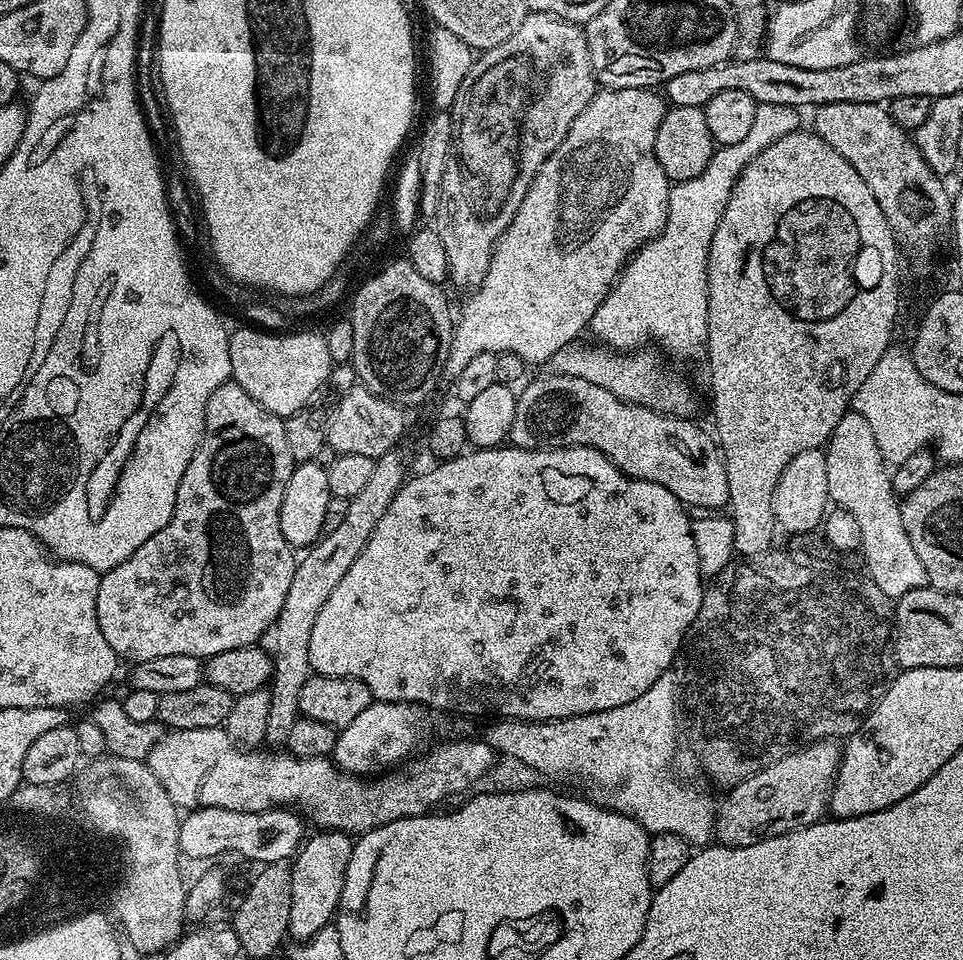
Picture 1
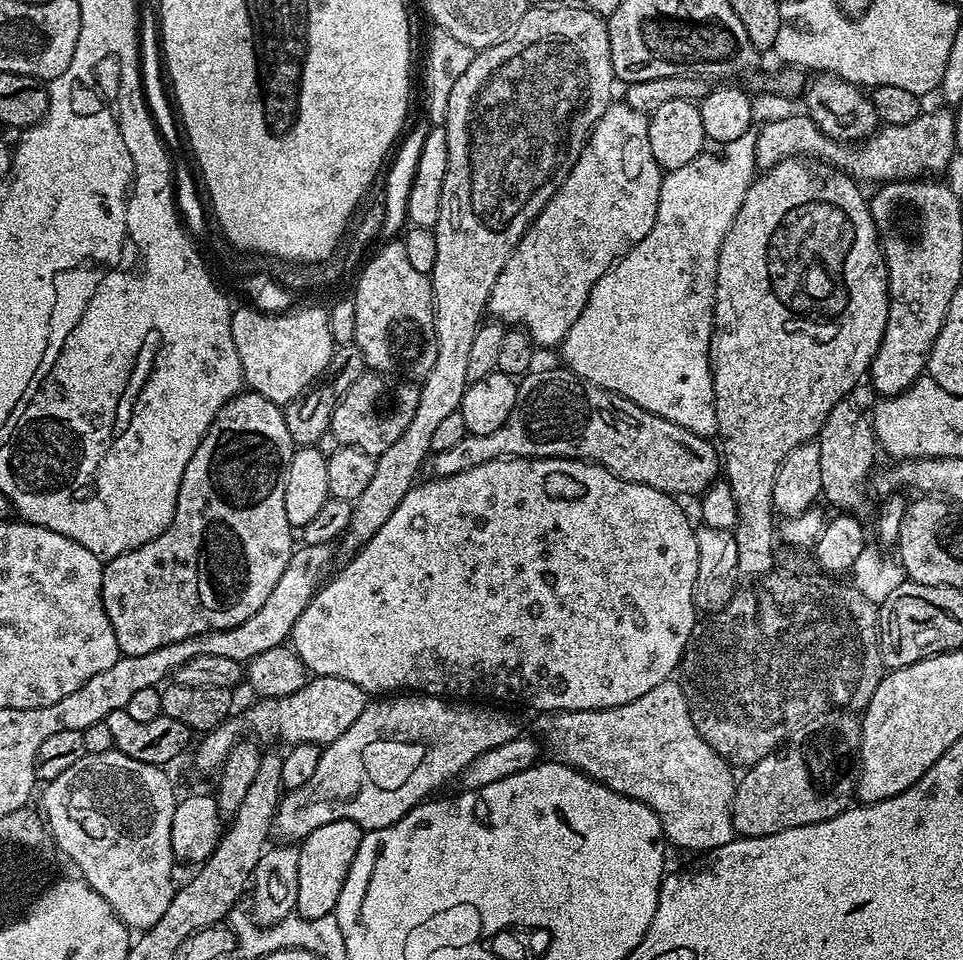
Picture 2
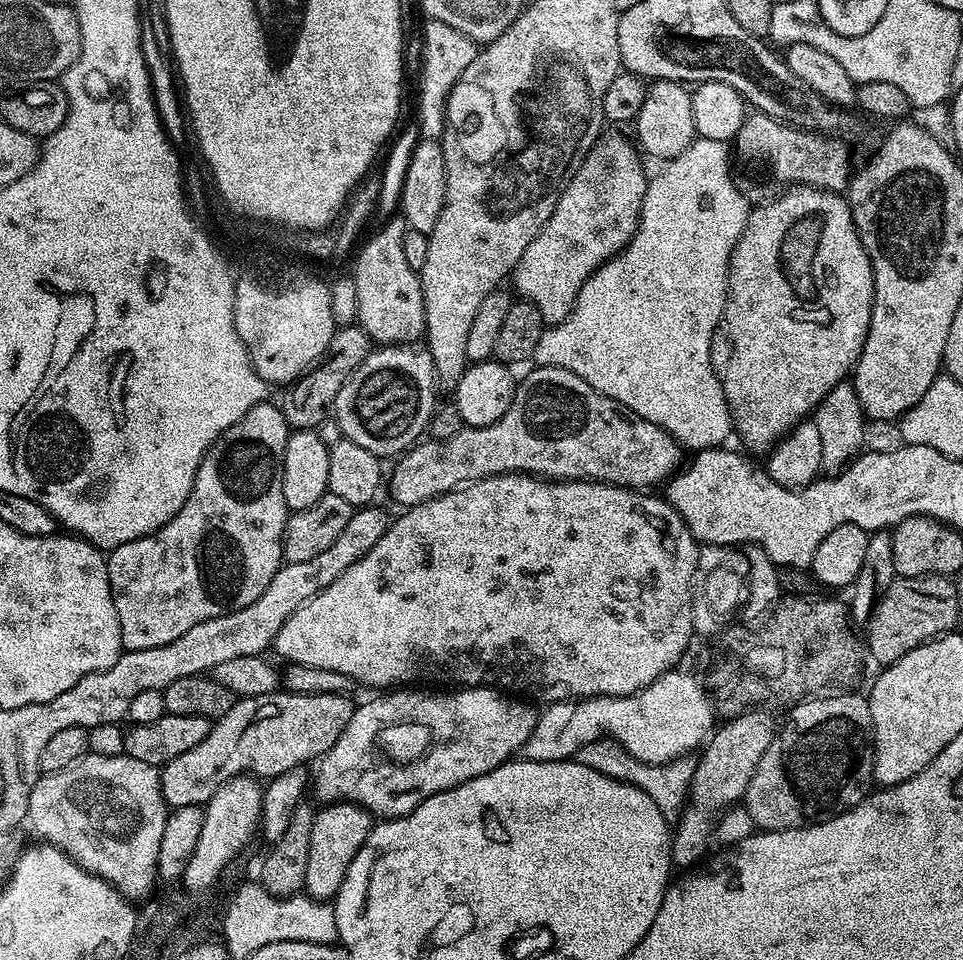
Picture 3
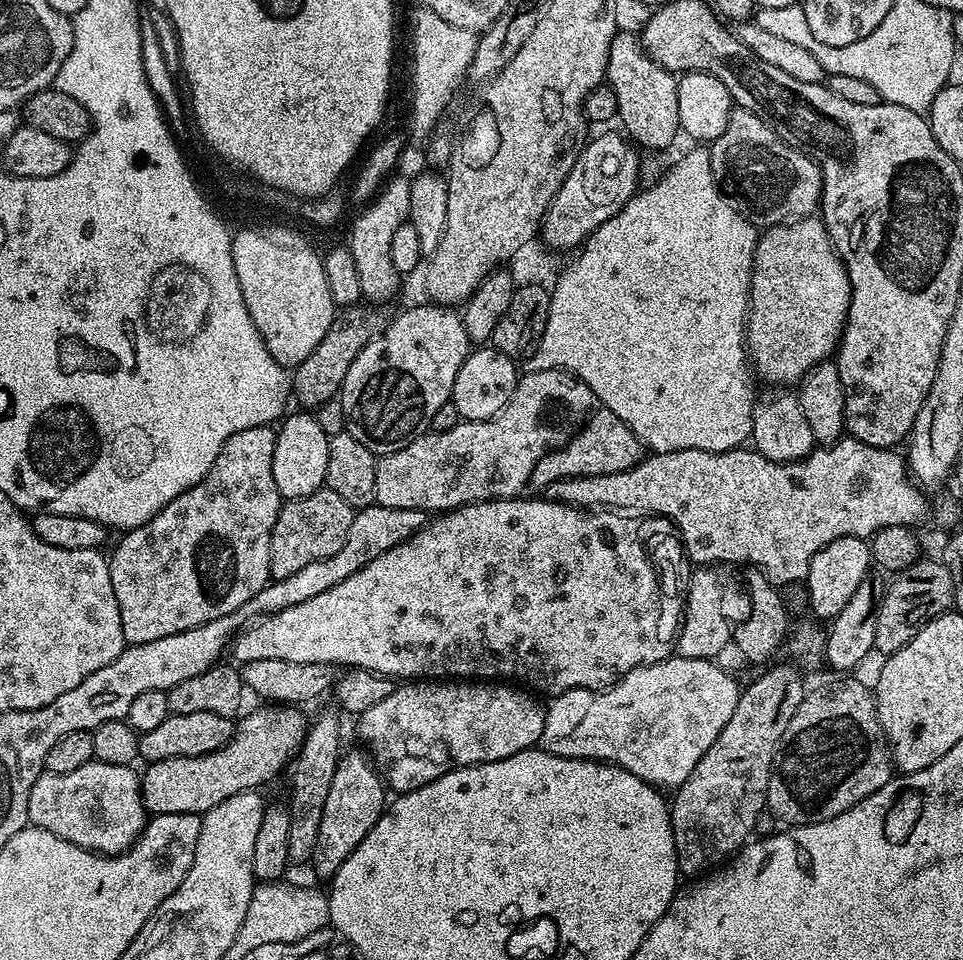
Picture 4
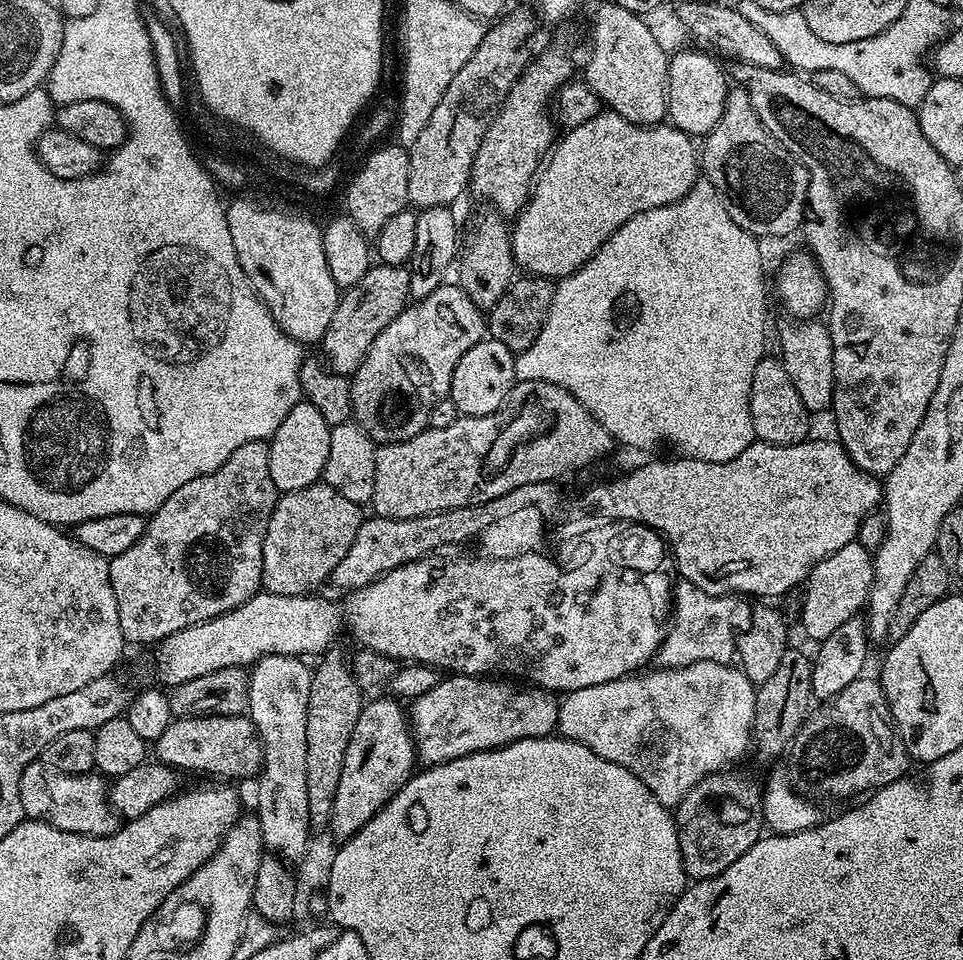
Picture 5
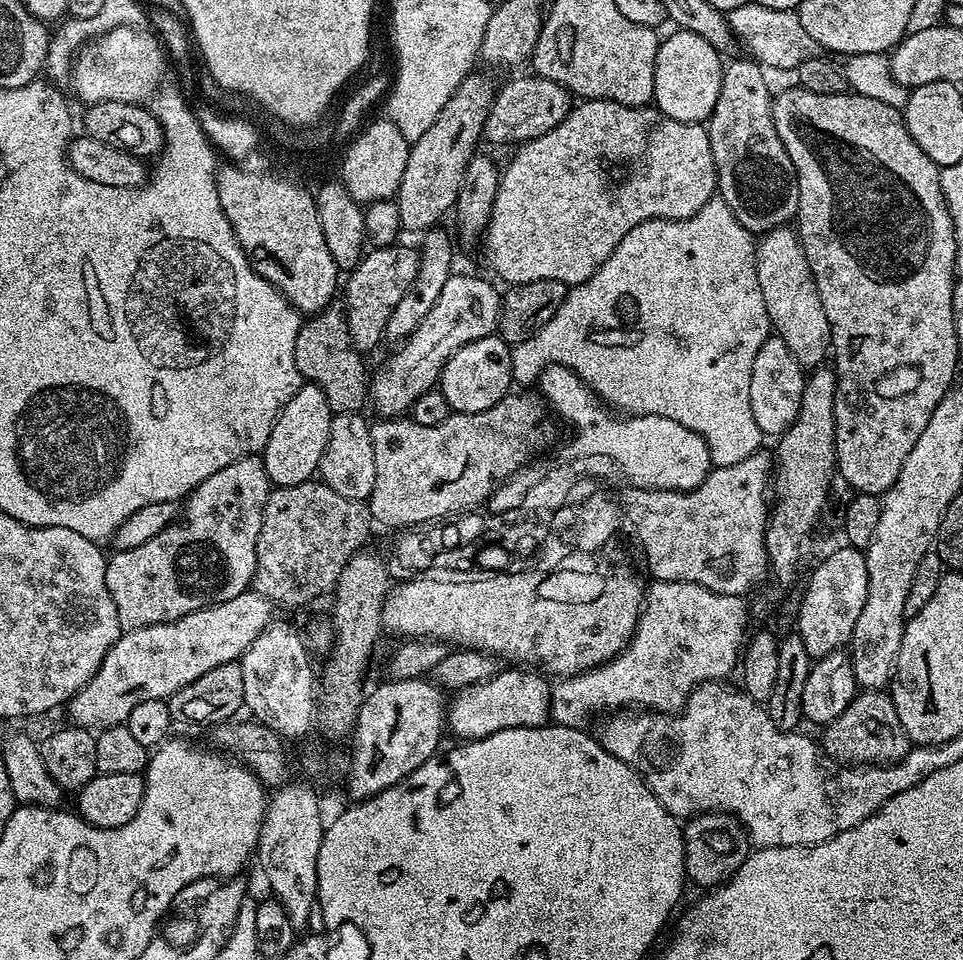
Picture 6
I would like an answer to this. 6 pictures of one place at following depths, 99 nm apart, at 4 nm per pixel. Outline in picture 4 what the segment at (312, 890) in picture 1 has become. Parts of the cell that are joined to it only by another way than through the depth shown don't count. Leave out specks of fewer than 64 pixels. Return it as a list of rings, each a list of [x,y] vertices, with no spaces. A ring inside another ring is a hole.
[[[345,751],[341,755],[334,783],[330,785],[326,797],[326,807],[322,810],[322,823],[318,826],[318,842],[314,842],[310,868],[325,878],[335,876],[342,862],[350,858],[358,842],[362,842],[362,838],[370,834],[374,822],[378,822],[386,807],[386,785],[378,775],[375,763],[363,751],[360,752]]]

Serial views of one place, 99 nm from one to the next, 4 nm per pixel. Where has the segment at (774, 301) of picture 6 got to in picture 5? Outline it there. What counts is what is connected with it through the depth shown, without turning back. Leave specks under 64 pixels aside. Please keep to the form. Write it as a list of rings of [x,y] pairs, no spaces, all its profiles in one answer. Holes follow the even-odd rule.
[[[792,318],[780,328],[779,359],[784,361],[786,374],[790,374],[790,382],[794,382],[794,390],[798,390],[798,398],[802,398],[809,413],[816,414],[831,409],[832,395],[836,393],[834,382],[834,354],[832,339],[828,333],[827,323],[820,318]]]

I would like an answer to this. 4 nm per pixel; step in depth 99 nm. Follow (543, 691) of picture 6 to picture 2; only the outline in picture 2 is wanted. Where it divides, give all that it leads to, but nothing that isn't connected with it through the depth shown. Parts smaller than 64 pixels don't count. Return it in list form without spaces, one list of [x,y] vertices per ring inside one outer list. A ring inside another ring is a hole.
[[[423,694],[373,699],[343,734],[323,745],[313,776],[281,795],[271,835],[280,842],[299,842],[318,826],[339,820],[354,822],[365,832],[394,826],[435,788],[463,774],[478,754],[518,735],[515,722],[496,708]]]

